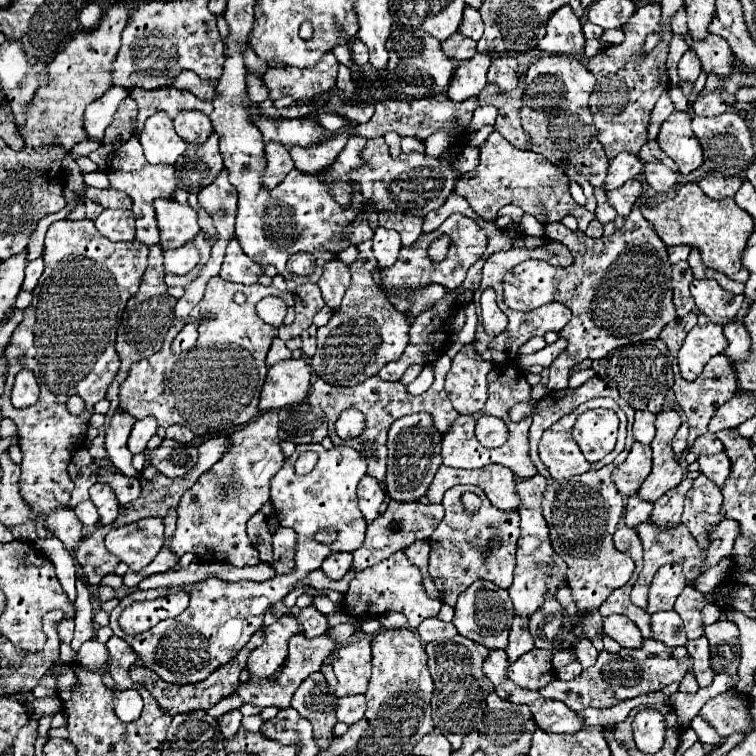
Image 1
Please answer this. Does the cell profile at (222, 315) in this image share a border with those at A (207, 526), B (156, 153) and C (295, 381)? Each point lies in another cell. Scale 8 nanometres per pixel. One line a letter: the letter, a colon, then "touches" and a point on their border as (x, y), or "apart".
A: touches (244, 424)
B: apart
C: touches (261, 391)

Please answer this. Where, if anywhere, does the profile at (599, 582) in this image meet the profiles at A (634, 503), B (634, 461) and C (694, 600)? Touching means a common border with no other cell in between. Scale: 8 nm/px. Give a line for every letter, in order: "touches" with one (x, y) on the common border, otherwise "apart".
A: touches (622, 514)
B: touches (614, 468)
C: apart

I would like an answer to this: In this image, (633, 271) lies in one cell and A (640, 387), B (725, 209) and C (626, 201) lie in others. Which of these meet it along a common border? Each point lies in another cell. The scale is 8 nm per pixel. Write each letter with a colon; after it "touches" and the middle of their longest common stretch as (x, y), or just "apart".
A: touches (623, 345)
B: touches (653, 227)
C: touches (634, 202)

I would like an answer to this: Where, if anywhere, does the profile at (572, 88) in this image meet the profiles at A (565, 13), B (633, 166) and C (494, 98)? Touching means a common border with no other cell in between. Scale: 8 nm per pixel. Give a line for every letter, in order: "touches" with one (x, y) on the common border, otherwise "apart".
A: touches (560, 53)
B: touches (606, 174)
C: touches (519, 117)

